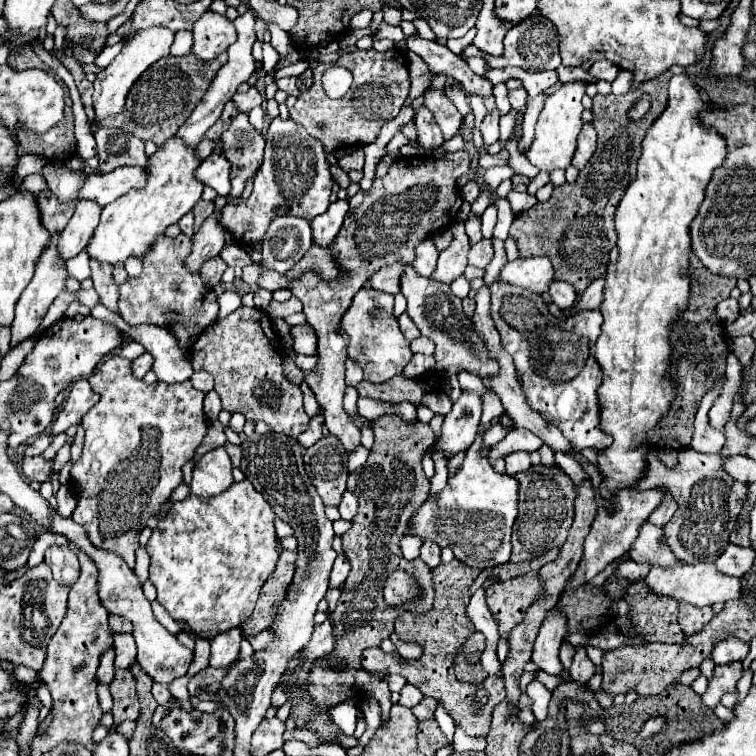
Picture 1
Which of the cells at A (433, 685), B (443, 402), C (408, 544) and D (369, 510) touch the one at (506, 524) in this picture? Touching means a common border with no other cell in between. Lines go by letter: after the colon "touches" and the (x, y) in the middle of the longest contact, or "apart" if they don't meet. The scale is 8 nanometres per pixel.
A: touches (467, 565)
B: apart
C: touches (415, 534)
D: touches (415, 513)

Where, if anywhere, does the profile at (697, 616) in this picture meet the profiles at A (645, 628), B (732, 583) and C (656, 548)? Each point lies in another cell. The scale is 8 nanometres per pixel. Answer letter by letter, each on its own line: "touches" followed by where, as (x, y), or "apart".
A: touches (678, 623)
B: touches (694, 604)
C: apart

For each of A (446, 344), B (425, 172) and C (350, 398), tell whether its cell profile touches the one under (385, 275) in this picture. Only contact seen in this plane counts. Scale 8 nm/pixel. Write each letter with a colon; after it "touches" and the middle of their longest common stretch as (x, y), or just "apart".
A: touches (401, 277)
B: touches (387, 265)
C: apart

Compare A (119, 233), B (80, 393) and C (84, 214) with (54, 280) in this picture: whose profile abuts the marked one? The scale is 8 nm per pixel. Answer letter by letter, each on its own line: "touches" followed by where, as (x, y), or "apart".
A: apart
B: apart
C: touches (58, 247)

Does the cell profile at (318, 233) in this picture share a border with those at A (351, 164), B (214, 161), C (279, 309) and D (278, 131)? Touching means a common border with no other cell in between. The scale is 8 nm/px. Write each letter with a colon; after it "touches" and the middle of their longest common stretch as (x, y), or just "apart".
A: apart
B: apart
C: apart
D: touches (321, 213)

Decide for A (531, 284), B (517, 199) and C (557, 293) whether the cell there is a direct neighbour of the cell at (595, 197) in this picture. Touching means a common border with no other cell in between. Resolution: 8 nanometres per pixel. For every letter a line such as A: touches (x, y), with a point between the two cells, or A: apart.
A: touches (543, 256)
B: touches (527, 209)
C: touches (569, 284)

